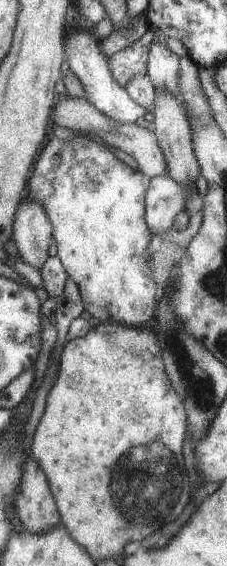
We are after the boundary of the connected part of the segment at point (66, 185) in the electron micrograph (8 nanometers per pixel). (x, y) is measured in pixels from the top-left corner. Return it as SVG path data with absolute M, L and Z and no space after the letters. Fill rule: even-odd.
M78 134L73 138L60 139L57 136L49 141L38 160L36 160L36 166L34 166L34 172L32 172L32 178L30 178L30 192L34 192L34 200L40 200L48 212L48 218L52 222L53 237L57 242L57 251L64 270L68 273L68 276L72 278L78 285L82 300L84 302L84 308L86 312L90 312L93 316L93 320L97 322L105 322L107 319L114 320L114 322L120 322L124 326L132 326L134 328L145 327L152 321L154 313L158 306L158 300L156 300L156 282L152 278L152 270L148 268L148 262L150 262L150 228L146 226L146 220L144 220L144 208L145 208L145 188L142 180L143 173L140 170L132 168L123 160L116 157L108 146L102 145L86 136L86 134Z

